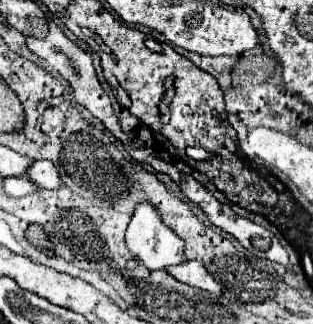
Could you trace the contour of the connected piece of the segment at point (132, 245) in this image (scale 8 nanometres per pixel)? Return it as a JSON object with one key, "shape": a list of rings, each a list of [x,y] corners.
{"shape":[[[140,201],[136,205],[126,231],[126,245],[132,251],[132,255],[138,261],[144,261],[144,265],[152,271],[166,269],[170,265],[178,265],[184,261],[184,241],[172,229],[168,229],[168,225],[164,225],[160,211],[150,201]]]}

